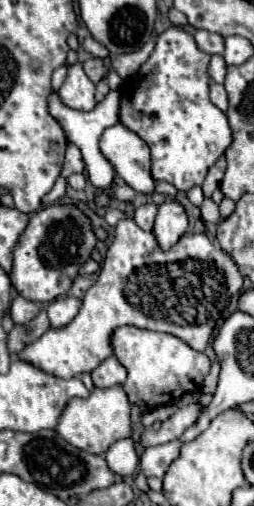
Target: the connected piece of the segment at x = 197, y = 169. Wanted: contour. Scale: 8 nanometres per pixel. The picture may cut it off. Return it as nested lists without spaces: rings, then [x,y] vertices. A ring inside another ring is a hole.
[[[171,27],[159,35],[147,63],[119,89],[119,119],[149,145],[153,179],[163,179],[179,191],[201,185],[209,167],[233,141],[227,115],[209,99],[209,59],[197,49],[191,33]]]

